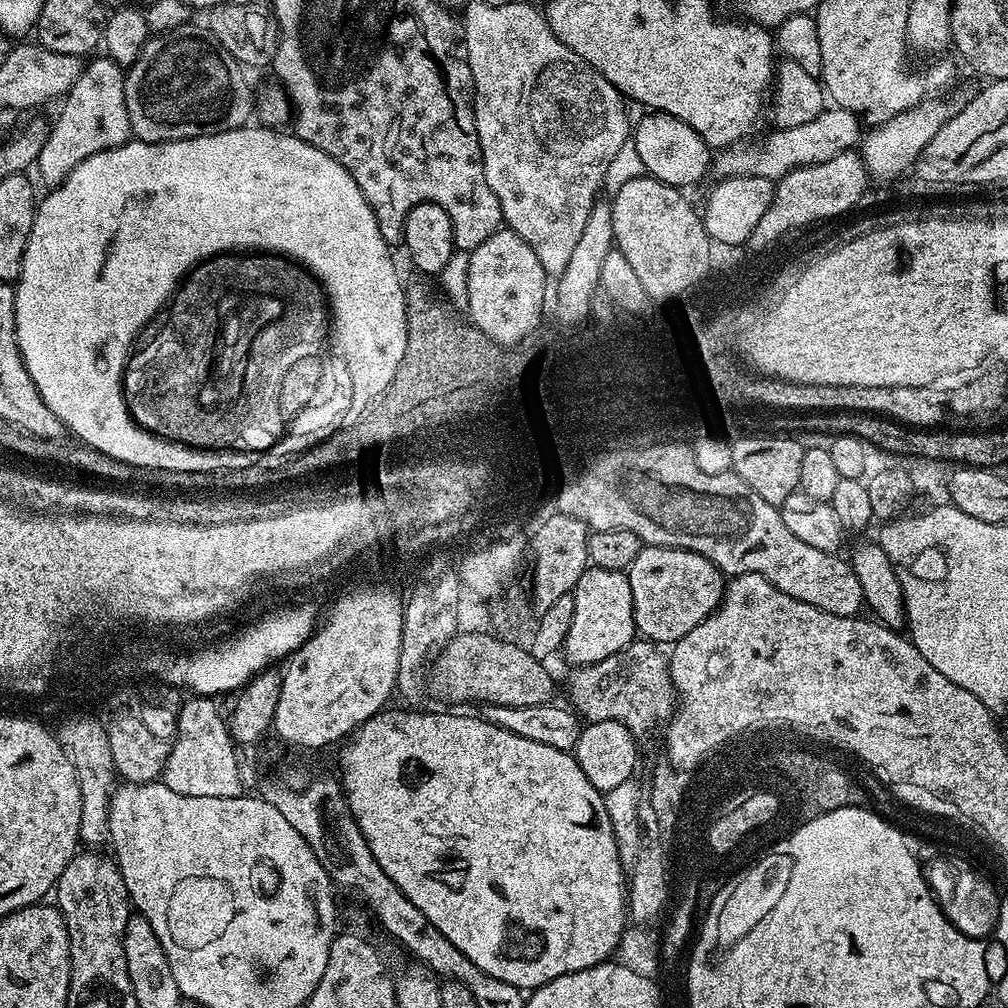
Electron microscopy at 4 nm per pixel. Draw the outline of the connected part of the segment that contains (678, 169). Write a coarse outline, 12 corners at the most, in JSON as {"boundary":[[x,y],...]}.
{"boundary":[[649,111],[630,138],[645,173],[688,190],[714,156],[689,124]]}

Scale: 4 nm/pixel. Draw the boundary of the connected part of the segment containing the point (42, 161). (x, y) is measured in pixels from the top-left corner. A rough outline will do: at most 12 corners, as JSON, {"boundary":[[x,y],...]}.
{"boundary":[[81,67],[36,159],[48,186],[132,136],[125,69]]}

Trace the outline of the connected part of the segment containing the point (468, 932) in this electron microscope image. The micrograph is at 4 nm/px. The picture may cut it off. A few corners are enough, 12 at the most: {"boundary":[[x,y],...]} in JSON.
{"boundary":[[377,712],[338,779],[478,970],[535,990],[629,915],[572,752]]}

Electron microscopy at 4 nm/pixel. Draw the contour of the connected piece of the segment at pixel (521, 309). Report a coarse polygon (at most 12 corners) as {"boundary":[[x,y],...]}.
{"boundary":[[504,226],[468,253],[467,319],[523,345],[550,280]]}

